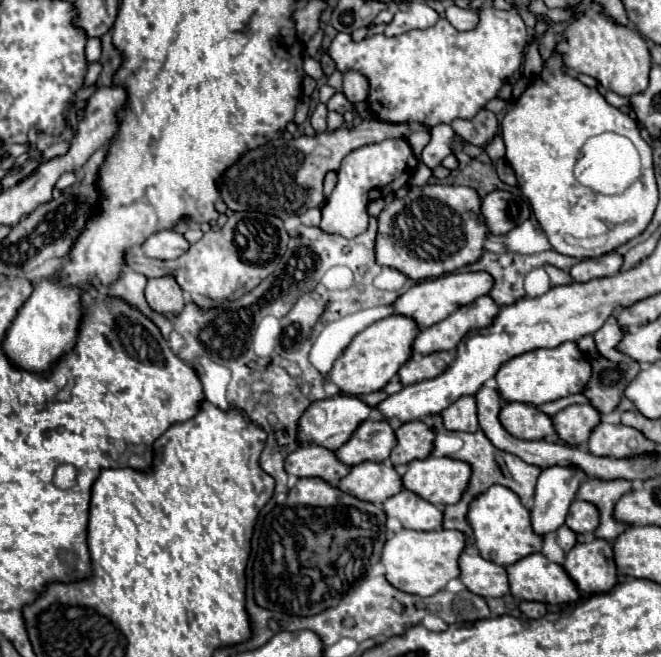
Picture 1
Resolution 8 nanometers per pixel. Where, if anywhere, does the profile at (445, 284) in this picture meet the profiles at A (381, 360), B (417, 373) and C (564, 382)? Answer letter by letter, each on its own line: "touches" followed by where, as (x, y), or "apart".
A: touches (408, 317)
B: apart
C: apart

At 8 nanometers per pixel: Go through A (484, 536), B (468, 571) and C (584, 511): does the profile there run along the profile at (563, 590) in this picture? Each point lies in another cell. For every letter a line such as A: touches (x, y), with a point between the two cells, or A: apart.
A: touches (521, 558)
B: touches (507, 579)
C: apart

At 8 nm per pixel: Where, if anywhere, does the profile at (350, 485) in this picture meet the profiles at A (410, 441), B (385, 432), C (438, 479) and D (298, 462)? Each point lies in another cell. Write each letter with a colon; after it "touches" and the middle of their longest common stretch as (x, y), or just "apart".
A: touches (392, 464)
B: touches (368, 460)
C: touches (401, 481)
D: touches (342, 476)

